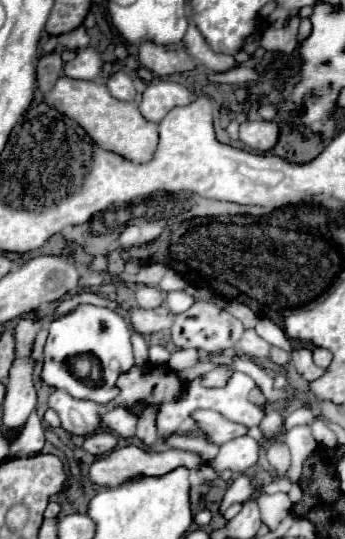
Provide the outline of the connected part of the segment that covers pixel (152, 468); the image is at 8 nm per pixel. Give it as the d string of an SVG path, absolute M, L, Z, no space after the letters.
M127 444L127 446L117 446L103 456L95 456L95 460L89 464L87 476L93 484L117 486L117 482L125 482L125 478L129 478L129 474L167 474L169 470L173 470L173 466L189 466L191 470L195 470L201 466L201 458L193 452L175 450L175 448L165 450L165 452L153 452L149 448Z

